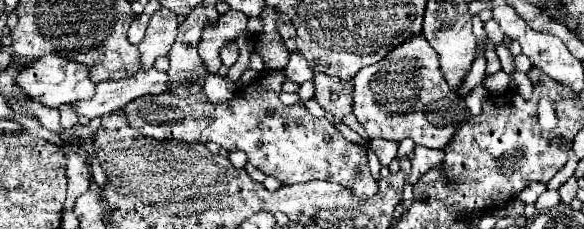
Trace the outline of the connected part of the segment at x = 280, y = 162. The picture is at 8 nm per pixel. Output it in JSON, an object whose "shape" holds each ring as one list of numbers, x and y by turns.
{"shape":[[272,71,256,79,252,85,238,91,230,101,214,105,204,91,186,99,170,93,144,95,126,105,130,127,152,139,180,139,188,143,214,141,226,151,244,151,248,161,264,175,276,177,282,185,304,183,310,179,326,179,350,189,356,197,368,199,378,191,366,159,366,149,352,145,328,121,310,115,304,103,282,105,280,93,286,77,282,71]]}

